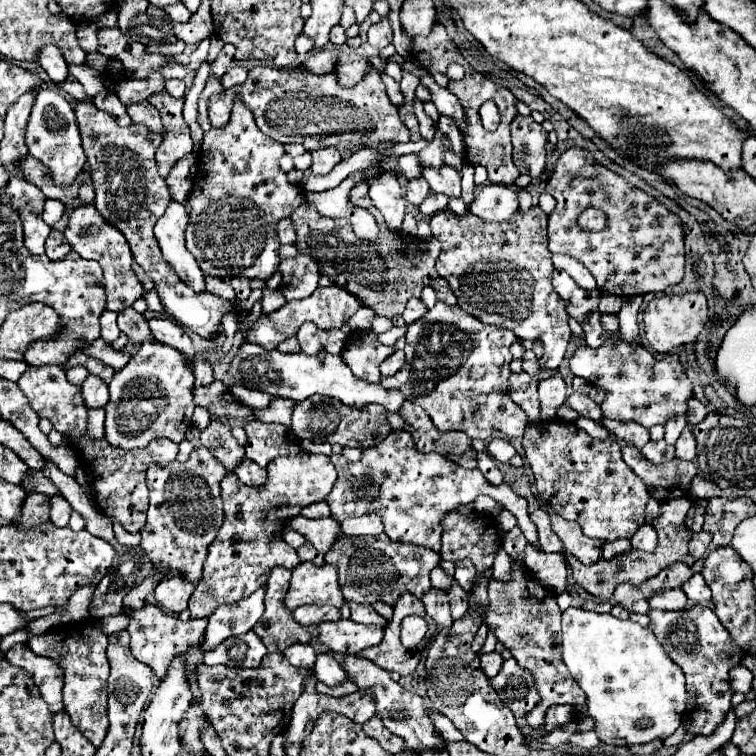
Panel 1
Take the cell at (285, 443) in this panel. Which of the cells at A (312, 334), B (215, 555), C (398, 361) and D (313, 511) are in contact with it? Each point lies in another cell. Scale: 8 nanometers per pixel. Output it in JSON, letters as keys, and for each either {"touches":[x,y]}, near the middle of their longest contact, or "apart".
{"A":"apart","B":{"touches":[281,456]},"C":"apart","D":"apart"}

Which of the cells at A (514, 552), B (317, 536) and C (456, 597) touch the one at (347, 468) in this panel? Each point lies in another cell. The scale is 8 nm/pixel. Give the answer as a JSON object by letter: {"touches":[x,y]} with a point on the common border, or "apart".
{"A":{"touches":[522,533]},"B":{"touches":[334,519]},"C":"apart"}

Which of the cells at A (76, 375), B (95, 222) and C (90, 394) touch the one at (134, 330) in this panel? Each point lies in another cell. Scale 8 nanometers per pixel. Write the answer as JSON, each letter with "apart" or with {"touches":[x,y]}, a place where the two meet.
{"A":"apart","B":{"touches":[125,308]},"C":"apart"}

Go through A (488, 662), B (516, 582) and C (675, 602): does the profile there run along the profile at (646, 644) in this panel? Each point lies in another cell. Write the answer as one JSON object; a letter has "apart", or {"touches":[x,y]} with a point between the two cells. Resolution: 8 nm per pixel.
{"A":"apart","B":{"touches":[576,682]},"C":"apart"}

